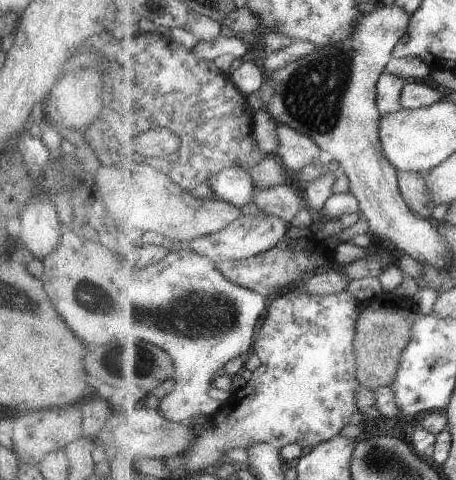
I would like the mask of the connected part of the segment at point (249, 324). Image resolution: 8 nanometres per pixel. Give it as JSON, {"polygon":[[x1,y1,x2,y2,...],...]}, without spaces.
{"polygon":[[64,231,56,249,42,261,42,266,44,266,44,274,42,274,41,282,43,283,44,291,50,303,59,313,62,321,84,345,101,346,113,341,122,343,127,341,145,341,164,348,164,350,173,357,176,368,174,380,176,380,177,384,173,392,162,401,162,405,158,408,167,418,170,418,173,422,190,424,190,418,194,418,196,414,208,414,211,418,221,414,227,403,212,399,212,396,210,396,210,389,213,388,212,382,223,373,225,367,229,365,230,360,246,355,252,348,255,348,254,340,257,340,256,328,258,328,260,322,263,322,264,319,262,319,262,316,268,313,268,300,271,300,270,297,251,290,248,287,231,282,217,268,216,262,212,261,208,256,200,255,191,249,174,251,159,264,150,267,138,267,134,264,123,264,120,260,119,251,112,252,112,250,107,247,107,243,102,244,90,239,84,239,73,232,67,231]]}

